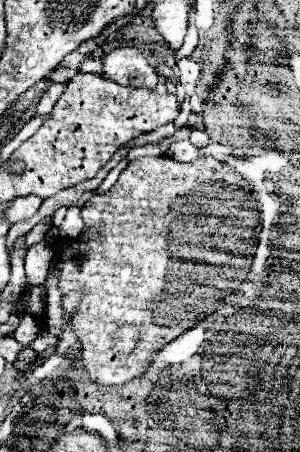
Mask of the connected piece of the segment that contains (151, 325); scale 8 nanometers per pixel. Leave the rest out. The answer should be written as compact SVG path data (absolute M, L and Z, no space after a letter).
M160 156L160 158L144 158L144 180L140 180L140 158L136 158L126 166L118 182L108 192L92 196L82 206L84 228L98 228L98 236L94 238L78 236L76 240L68 240L68 246L72 248L72 256L68 260L60 258L62 238L50 242L54 250L52 268L60 272L58 286L62 296L66 296L72 290L82 292L82 300L74 310L72 322L80 342L84 344L86 370L94 378L98 378L104 386L126 384L142 376L154 362L154 354L188 330L188 324L180 324L180 320L168 320L176 304L172 304L172 300L166 300L168 296L160 296L160 292L168 292L168 256L172 256L168 248L172 248L172 216L136 216L136 214L140 214L140 204L164 204L164 208L172 208L172 204L176 204L176 196L192 196L192 192L200 192L200 188L208 188L208 192L212 192L212 188L224 188L224 192L232 192L232 188L236 188L236 192L246 192L248 178L244 178L234 168L228 168L210 156L198 158L188 164L176 162L170 156Z

